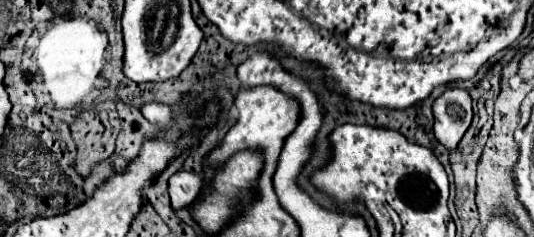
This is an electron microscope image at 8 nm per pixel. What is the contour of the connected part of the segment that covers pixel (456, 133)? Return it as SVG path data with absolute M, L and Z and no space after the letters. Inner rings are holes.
M446 89L434 101L434 135L448 149L456 151L472 121L472 99L466 89Z

